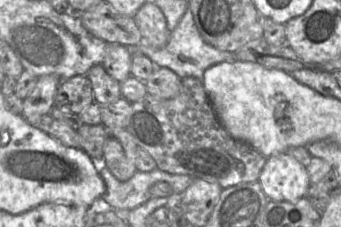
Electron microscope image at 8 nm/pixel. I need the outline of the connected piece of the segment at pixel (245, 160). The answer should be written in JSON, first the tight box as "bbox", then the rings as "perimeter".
{"bbox":[125,77,267,189],"perimeter":[[[194,77],[181,79],[180,92],[174,98],[160,99],[147,93],[141,100],[131,103],[125,129],[138,147],[150,154],[161,171],[217,183],[222,189],[257,182],[267,160],[247,143],[228,134],[202,81]]]}

